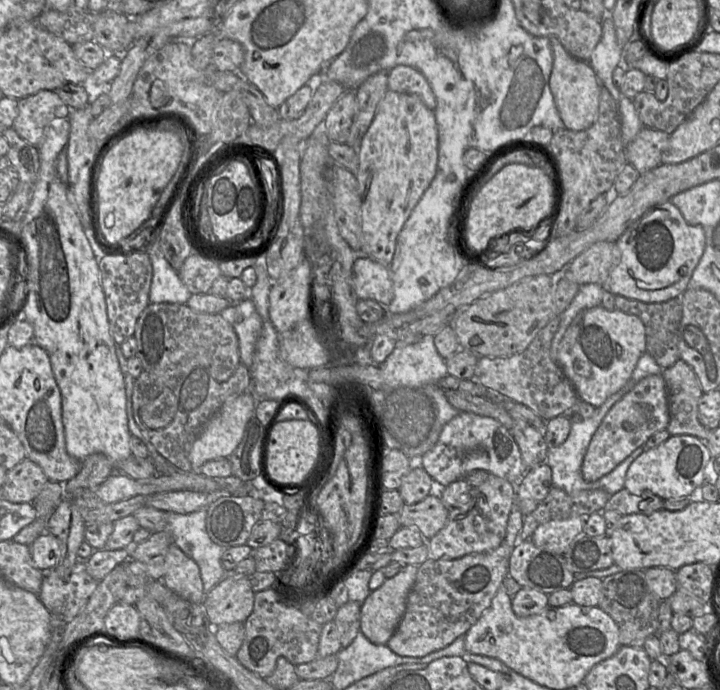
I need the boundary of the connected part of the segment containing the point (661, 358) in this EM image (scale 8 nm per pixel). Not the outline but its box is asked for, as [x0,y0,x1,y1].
[615,295,682,369]

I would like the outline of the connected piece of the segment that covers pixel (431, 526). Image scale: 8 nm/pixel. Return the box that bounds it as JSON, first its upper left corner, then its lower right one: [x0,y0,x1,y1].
[397,489,449,540]

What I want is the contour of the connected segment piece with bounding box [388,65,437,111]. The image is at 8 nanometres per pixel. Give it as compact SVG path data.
M399 65L388 72L388 89L390 91L416 95L430 110L435 110L437 100L424 75L417 69Z

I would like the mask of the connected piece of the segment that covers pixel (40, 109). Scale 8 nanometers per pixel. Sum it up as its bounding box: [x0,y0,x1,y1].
[12,90,71,146]

